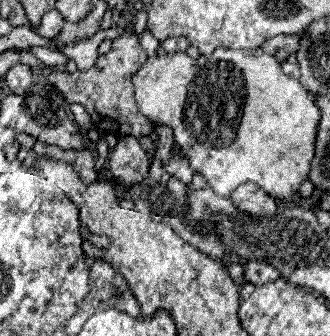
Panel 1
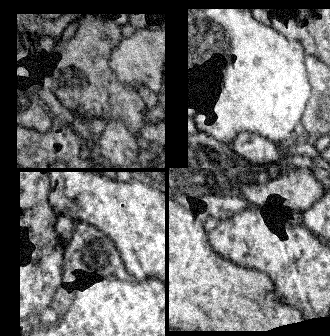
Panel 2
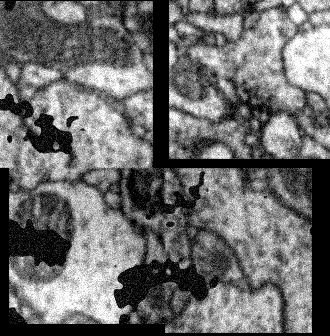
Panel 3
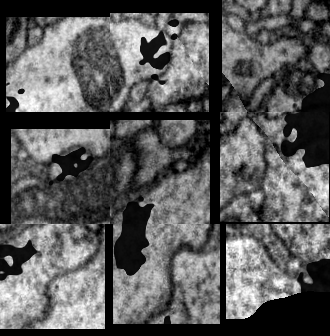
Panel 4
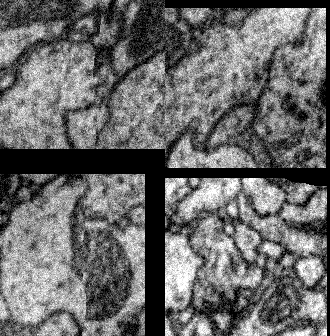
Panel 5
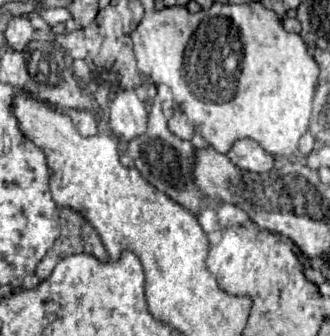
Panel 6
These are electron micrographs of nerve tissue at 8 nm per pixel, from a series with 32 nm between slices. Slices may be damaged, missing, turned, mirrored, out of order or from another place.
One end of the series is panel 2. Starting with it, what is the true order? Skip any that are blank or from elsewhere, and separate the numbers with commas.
2, 4, 3, 1, 6, 5

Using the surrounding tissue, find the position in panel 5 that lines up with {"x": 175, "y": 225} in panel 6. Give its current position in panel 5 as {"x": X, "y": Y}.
{"x": 142, "y": 82}

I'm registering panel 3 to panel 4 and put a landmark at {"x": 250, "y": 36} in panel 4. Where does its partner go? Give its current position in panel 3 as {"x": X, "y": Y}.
{"x": 234, "y": 35}

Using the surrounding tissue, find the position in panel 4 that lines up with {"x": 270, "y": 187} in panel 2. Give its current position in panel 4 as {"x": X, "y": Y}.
{"x": 44, "y": 223}

